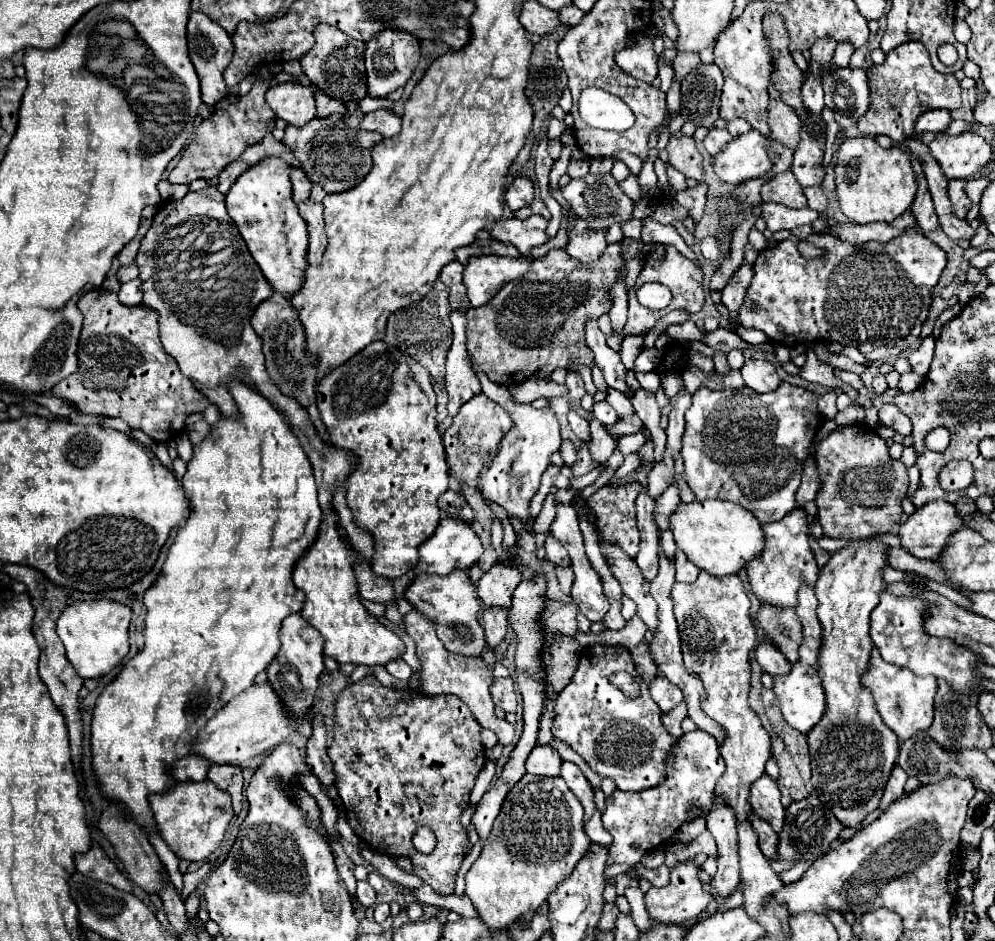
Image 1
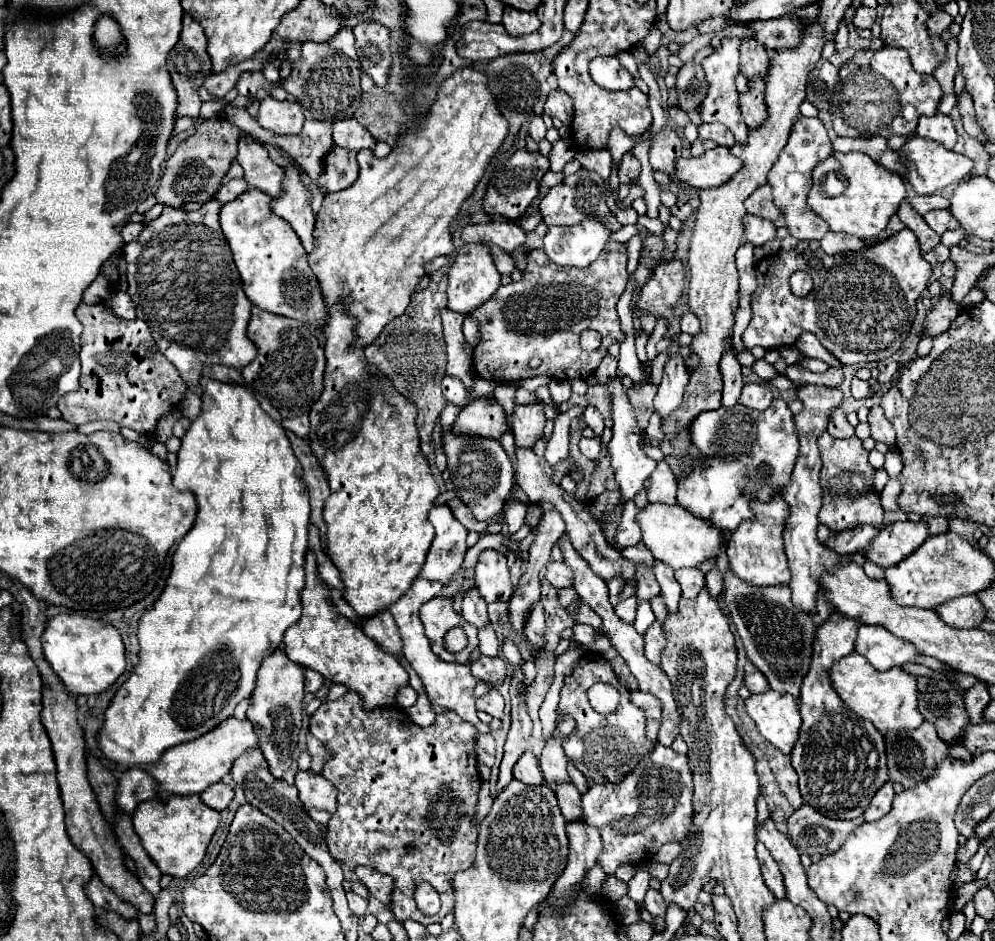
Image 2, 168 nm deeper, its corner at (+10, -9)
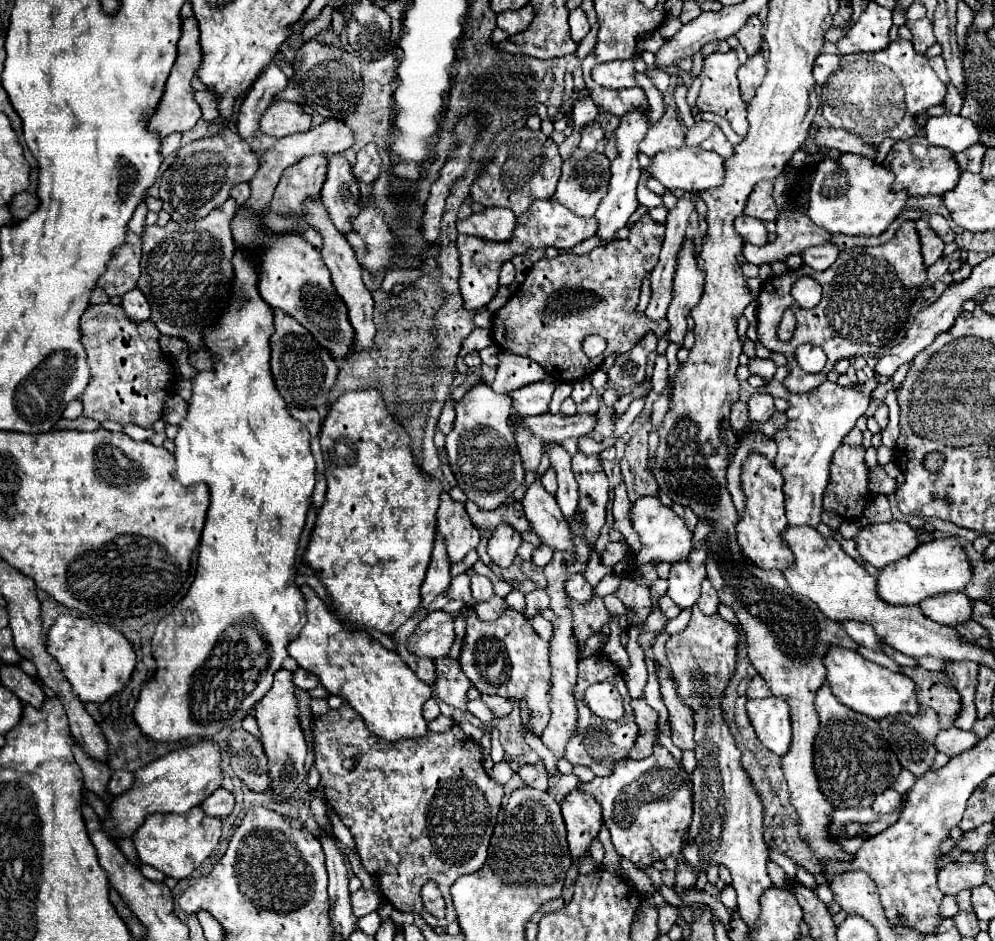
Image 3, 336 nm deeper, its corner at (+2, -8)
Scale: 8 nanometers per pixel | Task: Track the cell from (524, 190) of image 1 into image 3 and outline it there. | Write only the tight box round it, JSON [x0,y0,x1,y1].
[471,128,561,216]

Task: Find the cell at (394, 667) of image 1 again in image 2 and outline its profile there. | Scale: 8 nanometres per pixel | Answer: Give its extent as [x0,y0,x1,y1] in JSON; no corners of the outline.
[397,687,417,709]

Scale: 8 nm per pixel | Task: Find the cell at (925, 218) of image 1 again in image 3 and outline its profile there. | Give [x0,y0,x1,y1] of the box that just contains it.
[917,220,945,266]

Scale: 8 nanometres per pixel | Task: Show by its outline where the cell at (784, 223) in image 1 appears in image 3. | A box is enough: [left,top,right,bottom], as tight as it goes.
[735,216,767,246]

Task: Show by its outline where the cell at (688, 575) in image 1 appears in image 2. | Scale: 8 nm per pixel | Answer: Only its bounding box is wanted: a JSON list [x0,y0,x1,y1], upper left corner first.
[675,569,707,599]

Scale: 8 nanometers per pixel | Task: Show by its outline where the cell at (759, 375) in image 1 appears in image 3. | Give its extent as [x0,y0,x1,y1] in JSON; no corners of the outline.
[749,392,775,422]

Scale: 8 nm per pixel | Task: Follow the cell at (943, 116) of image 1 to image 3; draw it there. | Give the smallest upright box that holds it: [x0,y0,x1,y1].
[925,114,979,154]

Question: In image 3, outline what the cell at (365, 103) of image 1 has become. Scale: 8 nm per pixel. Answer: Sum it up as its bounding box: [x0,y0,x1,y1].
[321,154,361,232]

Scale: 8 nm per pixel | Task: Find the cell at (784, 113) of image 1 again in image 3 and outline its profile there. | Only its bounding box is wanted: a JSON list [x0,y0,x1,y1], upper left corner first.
[739,52,767,104]

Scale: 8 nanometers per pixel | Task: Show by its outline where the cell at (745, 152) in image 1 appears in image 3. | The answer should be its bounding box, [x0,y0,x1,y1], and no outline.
[649,146,725,190]

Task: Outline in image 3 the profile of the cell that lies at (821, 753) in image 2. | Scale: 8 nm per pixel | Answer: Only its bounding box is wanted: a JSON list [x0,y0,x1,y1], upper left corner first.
[813,682,901,808]

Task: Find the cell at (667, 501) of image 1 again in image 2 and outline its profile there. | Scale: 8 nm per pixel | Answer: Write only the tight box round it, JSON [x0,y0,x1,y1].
[611,501,641,549]

